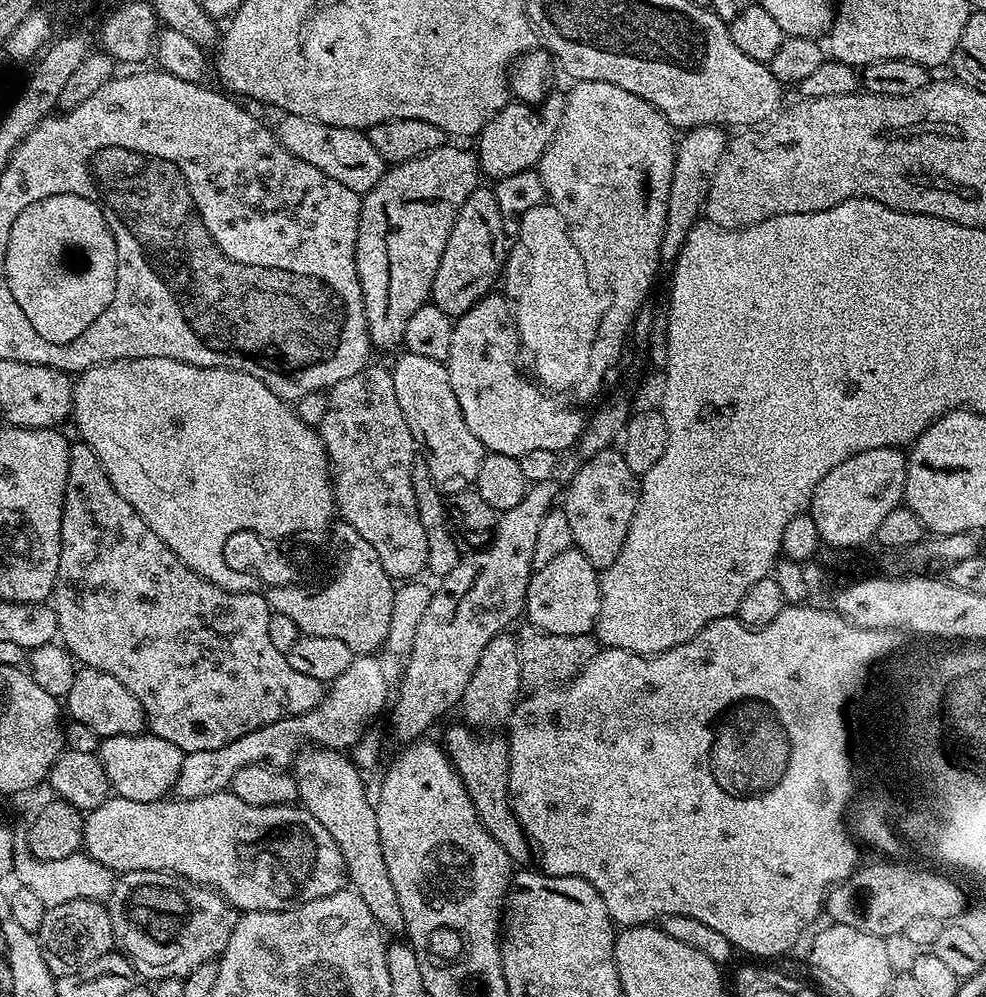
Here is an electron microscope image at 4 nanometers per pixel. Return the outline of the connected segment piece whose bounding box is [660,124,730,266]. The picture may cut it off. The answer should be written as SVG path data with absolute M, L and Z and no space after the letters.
M707 124L701 128L690 128L679 137L676 145L676 161L672 163L672 181L670 182L670 194L668 195L668 209L666 210L666 226L660 243L660 262L664 266L675 265L678 254L690 234L690 230L701 219L704 203L708 201L708 191L712 185L714 174L724 157L724 151L728 149L729 133L719 124Z

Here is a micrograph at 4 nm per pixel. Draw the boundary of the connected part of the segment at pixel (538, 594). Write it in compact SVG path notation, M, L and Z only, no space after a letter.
M573 546L567 548L558 558L535 569L528 583L528 595L524 597L527 623L550 634L570 634L571 636L587 636L595 629L596 619L600 613L600 578L598 569L586 562L586 554L582 554Z

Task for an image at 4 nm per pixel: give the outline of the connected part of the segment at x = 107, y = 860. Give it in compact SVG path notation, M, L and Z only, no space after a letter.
M231 790L206 794L193 800L165 798L154 802L134 802L130 798L113 795L105 804L98 806L94 811L85 815L82 848L88 855L93 856L98 862L102 862L102 866L112 869L113 873L116 874L126 872L173 872L176 876L185 876L187 880L192 880L195 884L203 884L204 887L219 892L241 913L281 912L287 908L296 908L299 904L314 902L314 898L326 898L326 894L341 891L346 884L342 850L338 850L334 838L330 838L330 830L326 830L326 826L322 826L322 822L318 822L318 818L314 818L314 814L310 814L299 803L250 806L250 802L242 802L242 798L238 798Z

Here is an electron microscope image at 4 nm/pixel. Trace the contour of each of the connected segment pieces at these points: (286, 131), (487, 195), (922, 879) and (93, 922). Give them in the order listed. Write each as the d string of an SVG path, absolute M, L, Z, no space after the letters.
M281 115L278 135L280 144L294 154L302 162L310 162L326 178L334 178L334 182L342 182L349 190L366 193L374 187L385 174L384 160L370 146L370 138L358 128L343 128L342 126L326 126L326 122L314 122L314 118Z
M476 187L470 198L466 198L462 210L458 210L458 218L454 222L454 230L450 230L442 262L438 262L438 274L434 274L431 303L453 318L466 314L466 310L489 295L495 289L492 287L500 271L504 272L506 268L504 219L498 210L495 191L491 187L484 187Z
M908 862L884 863L865 863L843 882L829 888L824 912L831 923L854 926L854 930L887 937L904 933L914 918L938 918L952 922L964 912L964 892L951 880L951 875L940 870L927 872L924 868L911 868Z
M99 900L62 902L62 906L47 909L42 918L38 939L42 958L56 978L82 970L96 958L111 953L114 948L110 914Z

